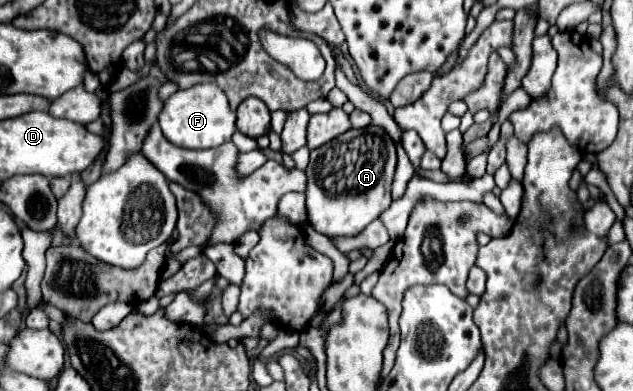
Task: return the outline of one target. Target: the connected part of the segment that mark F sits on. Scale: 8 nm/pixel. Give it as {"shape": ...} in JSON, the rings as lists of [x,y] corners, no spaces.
{"shape":[[[196,84],[186,90],[178,90],[172,94],[164,110],[158,118],[158,124],[164,132],[164,136],[174,144],[190,150],[206,150],[206,148],[216,148],[232,138],[234,132],[234,122],[236,116],[228,106],[226,94],[216,86],[216,84]]]}

